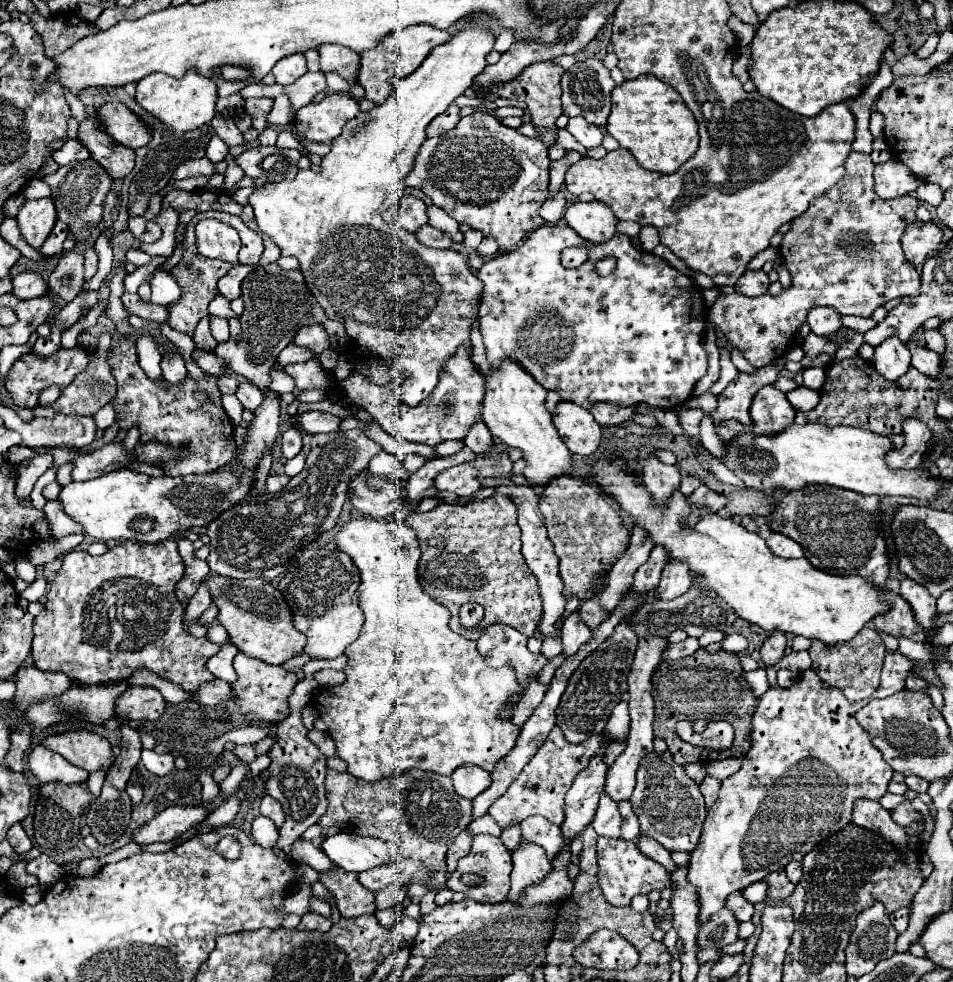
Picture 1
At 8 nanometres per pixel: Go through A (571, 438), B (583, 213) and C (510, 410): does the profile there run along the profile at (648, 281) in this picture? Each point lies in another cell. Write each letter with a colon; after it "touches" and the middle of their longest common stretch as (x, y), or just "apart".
A: touches (576, 403)
B: touches (585, 238)
C: touches (525, 369)

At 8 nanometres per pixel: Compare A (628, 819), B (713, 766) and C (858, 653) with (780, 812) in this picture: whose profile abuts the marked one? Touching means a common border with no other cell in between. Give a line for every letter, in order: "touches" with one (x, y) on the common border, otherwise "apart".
A: apart
B: touches (735, 772)
C: touches (836, 686)

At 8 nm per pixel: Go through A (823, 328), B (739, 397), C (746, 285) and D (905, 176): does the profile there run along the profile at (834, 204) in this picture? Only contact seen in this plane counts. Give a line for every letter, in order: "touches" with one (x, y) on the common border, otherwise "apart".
A: touches (823, 305)
B: touches (765, 365)
C: touches (748, 295)
D: touches (877, 194)

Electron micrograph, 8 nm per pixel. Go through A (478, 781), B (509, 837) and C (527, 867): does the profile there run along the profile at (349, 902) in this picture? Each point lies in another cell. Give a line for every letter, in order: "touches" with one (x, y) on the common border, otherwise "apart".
A: apart
B: apart
C: apart

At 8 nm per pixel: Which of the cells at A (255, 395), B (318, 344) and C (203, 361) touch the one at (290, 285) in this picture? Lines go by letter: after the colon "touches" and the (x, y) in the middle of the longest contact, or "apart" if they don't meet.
A: touches (255, 384)
B: touches (304, 327)
C: touches (220, 360)

